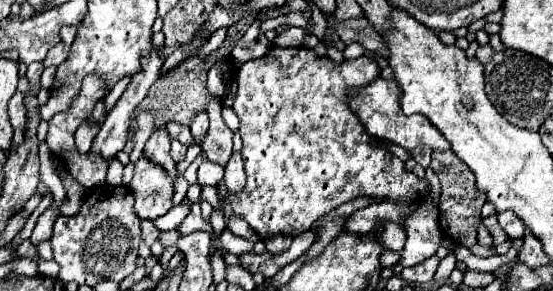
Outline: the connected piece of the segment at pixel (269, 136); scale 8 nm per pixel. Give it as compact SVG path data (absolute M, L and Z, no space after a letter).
M272 46L264 56L256 58L256 60L248 60L248 62L244 62L244 64L240 66L240 70L238 70L238 92L236 92L236 96L234 96L232 108L234 108L234 112L236 112L238 118L240 118L240 130L238 130L238 132L240 132L242 144L244 144L240 154L244 161L244 170L246 170L246 178L248 178L248 180L246 180L246 186L244 186L244 190L242 190L240 194L236 194L236 196L230 196L230 194L228 194L228 198L230 198L230 202L232 202L234 214L240 216L240 218L244 218L244 220L250 224L250 228L252 228L262 240L268 240L268 238L272 238L272 236L276 236L276 234L298 236L298 234L310 230L310 226L312 226L316 220L320 220L324 214L328 214L330 210L338 208L340 204L352 202L352 200L356 200L358 196L368 196L368 198L380 198L382 202L394 202L394 204L398 204L398 206L404 206L404 204L406 204L406 206L412 208L412 212L410 212L408 216L404 216L404 222L402 222L402 228L404 228L404 232L406 232L406 244L404 244L404 248L400 250L400 256L402 256L402 258L400 258L400 264L402 264L402 266L416 266L416 264L420 264L420 262L424 262L424 260L428 260L430 256L436 254L436 250L438 250L438 246L440 246L440 242L442 242L444 236L442 236L442 230L440 230L440 224L438 224L438 206L432 204L432 198L430 198L428 180L418 178L414 172L406 170L406 168L404 168L404 162L402 162L400 158L396 158L392 152L388 152L388 148L382 144L382 140L370 136L370 134L364 130L364 124L360 122L360 118L352 112L352 108L350 108L350 104L348 104L348 100L350 100L352 96L356 96L362 86L368 86L368 82L372 84L378 76L380 76L380 68L378 68L376 60L372 60L372 58L368 58L368 56L360 56L360 58L354 58L354 60L344 60L342 64L334 64L330 58L318 56L312 48L306 48L306 46L298 46L298 48Z

